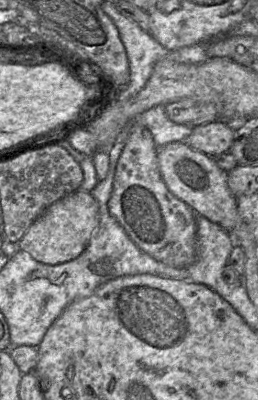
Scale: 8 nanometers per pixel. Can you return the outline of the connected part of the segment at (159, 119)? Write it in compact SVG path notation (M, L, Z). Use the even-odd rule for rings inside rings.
M165 105L150 108L137 115L132 122L142 124L151 132L157 148L173 142L186 141L193 128L171 121L166 115Z

